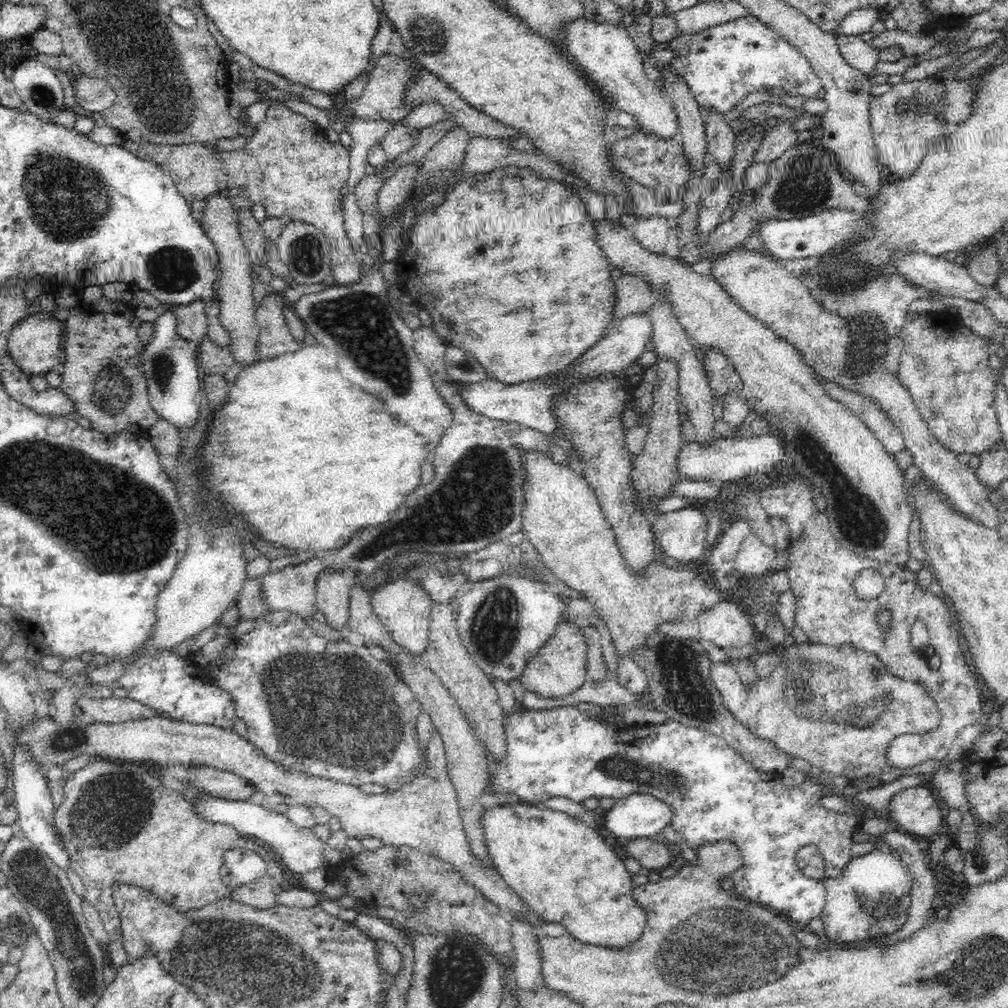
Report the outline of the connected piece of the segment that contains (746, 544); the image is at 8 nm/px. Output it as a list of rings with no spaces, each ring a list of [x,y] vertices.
[[[754,533],[747,534],[740,543],[733,569],[736,576],[756,577],[768,572],[776,551],[764,544],[764,541]]]

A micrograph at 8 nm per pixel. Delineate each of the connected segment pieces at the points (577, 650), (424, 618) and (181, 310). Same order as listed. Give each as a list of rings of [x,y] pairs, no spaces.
[[[564,620],[523,670],[519,681],[526,691],[542,698],[562,698],[576,692],[586,682],[587,639],[576,624]]]
[[[404,573],[397,580],[389,578],[384,586],[379,586],[370,598],[372,610],[382,622],[386,631],[392,635],[394,643],[412,655],[424,655],[429,646],[430,612],[434,602],[419,582],[405,579]]]
[[[196,299],[187,305],[173,306],[172,310],[178,317],[176,329],[182,339],[198,342],[202,336],[206,336],[211,320],[206,314],[206,303],[202,299]]]

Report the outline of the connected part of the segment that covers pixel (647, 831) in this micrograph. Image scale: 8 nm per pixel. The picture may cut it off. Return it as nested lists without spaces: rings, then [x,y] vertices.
[[[634,793],[615,802],[604,826],[616,838],[655,838],[672,822],[672,805],[646,793]]]

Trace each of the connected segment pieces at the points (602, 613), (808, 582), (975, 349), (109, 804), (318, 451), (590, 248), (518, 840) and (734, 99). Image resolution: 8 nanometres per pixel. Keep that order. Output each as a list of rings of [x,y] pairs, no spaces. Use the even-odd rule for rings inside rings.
[[[524,452],[522,454],[525,480],[524,511],[522,512],[522,530],[526,538],[532,542],[543,562],[558,578],[564,589],[574,589],[584,593],[584,598],[593,603],[599,617],[606,622],[612,636],[612,645],[616,647],[618,657],[633,658],[633,653],[647,648],[649,636],[656,635],[662,624],[688,624],[697,620],[703,613],[710,611],[722,599],[721,584],[710,584],[699,578],[694,571],[668,568],[664,563],[654,559],[650,561],[641,577],[634,575],[630,565],[624,561],[616,540],[616,533],[606,520],[600,507],[600,499],[594,489],[588,485],[584,476],[569,466],[558,465],[545,452]]]
[[[781,478],[758,494],[768,516],[780,517],[788,524],[791,544],[784,570],[796,603],[794,623],[804,632],[808,643],[830,645],[836,649],[852,645],[858,651],[878,657],[894,677],[922,685],[942,711],[938,728],[924,734],[897,736],[886,752],[886,761],[890,767],[898,769],[921,766],[928,760],[941,763],[960,731],[979,722],[982,710],[982,690],[978,682],[974,682],[976,678],[968,670],[960,648],[958,636],[961,631],[954,612],[946,605],[942,594],[933,595],[929,589],[918,587],[915,573],[906,565],[860,557],[842,547],[831,531],[828,515],[818,511],[812,501],[814,496],[807,483],[808,480]],[[862,569],[874,569],[884,577],[885,588],[880,597],[871,601],[858,598],[853,580]],[[879,611],[892,613],[890,626],[884,630],[877,622]],[[915,621],[924,622],[930,636],[928,646],[920,650],[913,647],[909,634]]]
[[[914,315],[906,316],[905,326],[902,327],[903,340],[899,358],[899,381],[908,389],[917,411],[926,422],[934,438],[956,455],[980,455],[985,450],[992,448],[998,441],[1003,441],[998,424],[998,414],[994,405],[995,383],[993,371],[988,363],[991,352],[987,341],[976,336],[966,325],[958,330],[946,330],[942,326],[934,328],[914,328]]]
[[[92,758],[84,768],[66,774],[63,791],[64,800],[54,810],[56,832],[62,837],[68,851],[71,868],[80,876],[85,886],[83,899],[94,905],[107,934],[113,940],[122,942],[120,915],[113,902],[112,888],[115,883],[130,884],[152,892],[158,899],[180,912],[198,910],[222,898],[233,898],[235,902],[258,910],[266,910],[277,904],[274,888],[283,882],[285,873],[282,863],[274,860],[271,849],[254,838],[243,837],[230,825],[212,823],[198,817],[192,803],[177,790],[164,786],[153,766],[147,763],[142,765]],[[233,848],[246,848],[262,856],[267,864],[266,874],[254,882],[242,885],[231,886],[224,883],[220,874],[223,854]]]
[[[320,344],[301,346],[296,352],[259,360],[244,367],[239,372],[235,383],[230,385],[230,392],[226,396],[226,402],[213,410],[213,418],[210,420],[210,434],[202,446],[202,452],[198,454],[200,458],[200,468],[202,468],[202,486],[206,488],[208,496],[204,502],[218,502],[218,509],[230,512],[230,516],[242,516],[242,520],[251,524],[253,530],[260,533],[260,536],[268,542],[274,542],[275,546],[283,550],[286,554],[293,554],[296,550],[305,550],[311,553],[323,553],[332,549],[338,549],[358,532],[372,526],[378,526],[388,522],[392,514],[396,512],[406,498],[414,492],[414,488],[420,486],[420,468],[426,460],[432,459],[435,447],[422,441],[420,434],[410,429],[410,425],[399,424],[399,421],[388,412],[386,403],[380,397],[366,394],[360,386],[350,384],[344,380],[337,369],[338,355],[328,351]],[[386,456],[386,466],[380,466],[380,460]]]
[[[507,167],[490,173],[468,176],[445,195],[446,200],[434,205],[432,210],[423,213],[418,221],[410,226],[409,243],[405,251],[396,258],[399,271],[400,288],[427,310],[433,320],[433,328],[440,339],[448,345],[466,349],[474,355],[486,369],[488,378],[504,384],[518,384],[529,380],[543,379],[556,373],[563,373],[578,357],[593,347],[612,325],[615,303],[615,289],[610,272],[612,268],[608,259],[598,246],[595,235],[594,220],[586,216],[586,205],[577,194],[568,189],[566,182],[538,177],[527,167]]]
[[[524,803],[487,808],[481,816],[481,825],[493,868],[521,901],[547,923],[558,922],[574,939],[600,947],[619,949],[638,940],[647,918],[646,911],[634,901],[634,874],[626,871],[623,860],[594,827],[565,812]]]
[[[754,15],[735,18],[712,28],[702,29],[702,32],[686,34],[679,31],[675,37],[662,45],[662,48],[666,47],[675,54],[669,62],[671,70],[690,87],[691,94],[701,110],[715,108],[720,114],[726,114],[735,110],[750,92],[770,91],[772,88],[778,88],[778,91],[782,90],[788,96],[804,96],[807,99],[813,99],[822,90],[820,77],[800,49]]]

